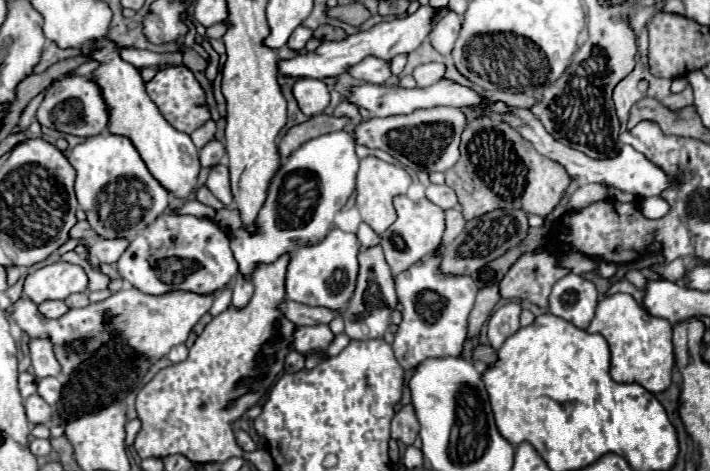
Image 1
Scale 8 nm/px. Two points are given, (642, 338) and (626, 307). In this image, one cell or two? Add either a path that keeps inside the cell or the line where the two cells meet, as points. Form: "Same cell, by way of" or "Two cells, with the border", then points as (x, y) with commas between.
Same cell, by way of (639, 322)

